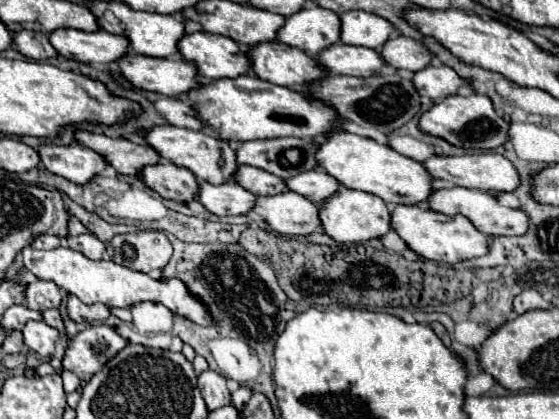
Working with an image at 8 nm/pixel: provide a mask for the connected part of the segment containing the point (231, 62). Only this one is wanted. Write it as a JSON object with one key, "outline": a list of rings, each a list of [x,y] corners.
{"outline":[[[193,32],[177,42],[177,50],[185,62],[195,64],[199,78],[233,78],[245,74],[251,64],[239,46],[221,34]]]}

